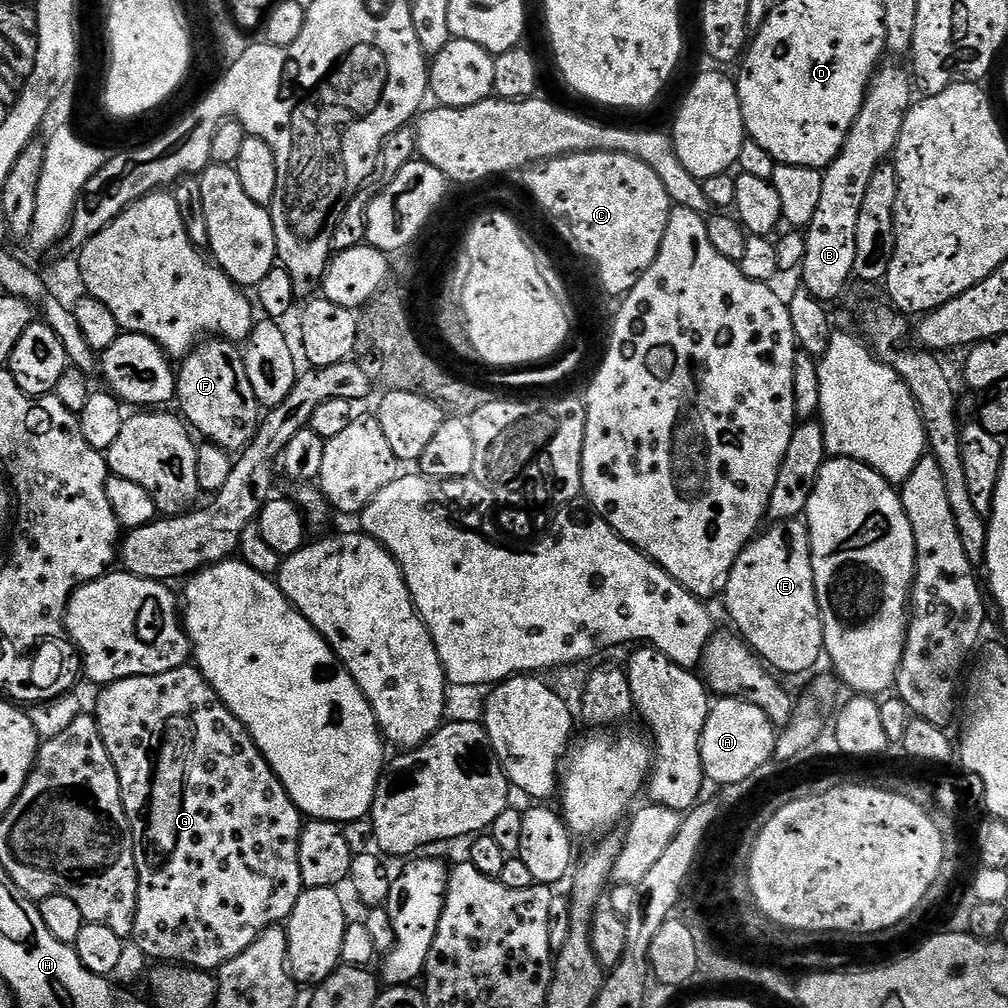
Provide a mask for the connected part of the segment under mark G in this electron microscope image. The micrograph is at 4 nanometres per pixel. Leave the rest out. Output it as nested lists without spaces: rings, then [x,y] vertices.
[[[185,666],[157,676],[126,678],[103,685],[99,692],[94,715],[102,734],[102,742],[106,742],[106,750],[118,770],[120,793],[126,818],[132,827],[136,855],[138,898],[131,939],[144,951],[149,961],[201,968],[203,972],[215,973],[226,962],[230,962],[230,958],[238,958],[238,954],[242,954],[242,950],[246,950],[246,946],[250,946],[250,942],[254,942],[258,934],[270,927],[283,925],[294,910],[300,893],[305,889],[302,870],[298,866],[302,813],[284,789],[284,783],[276,777],[274,770],[252,741],[244,723],[220,701],[199,668]]]

